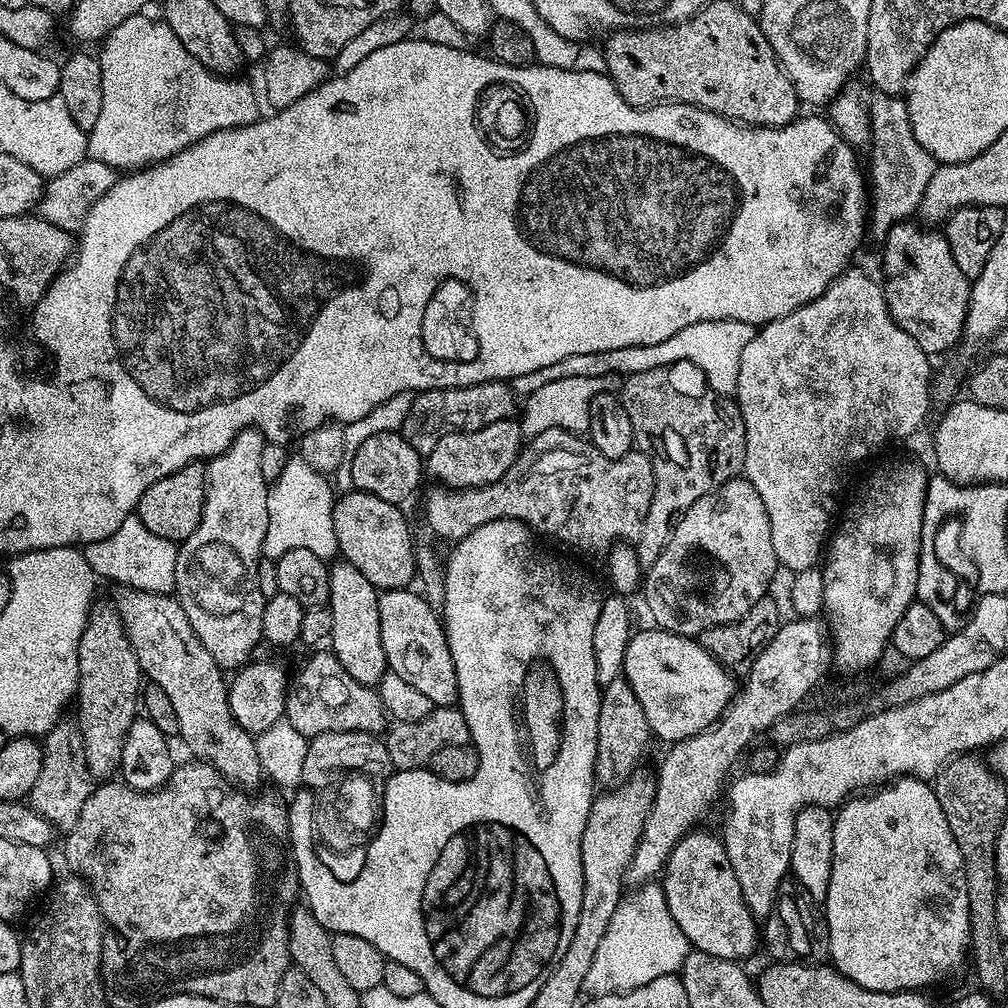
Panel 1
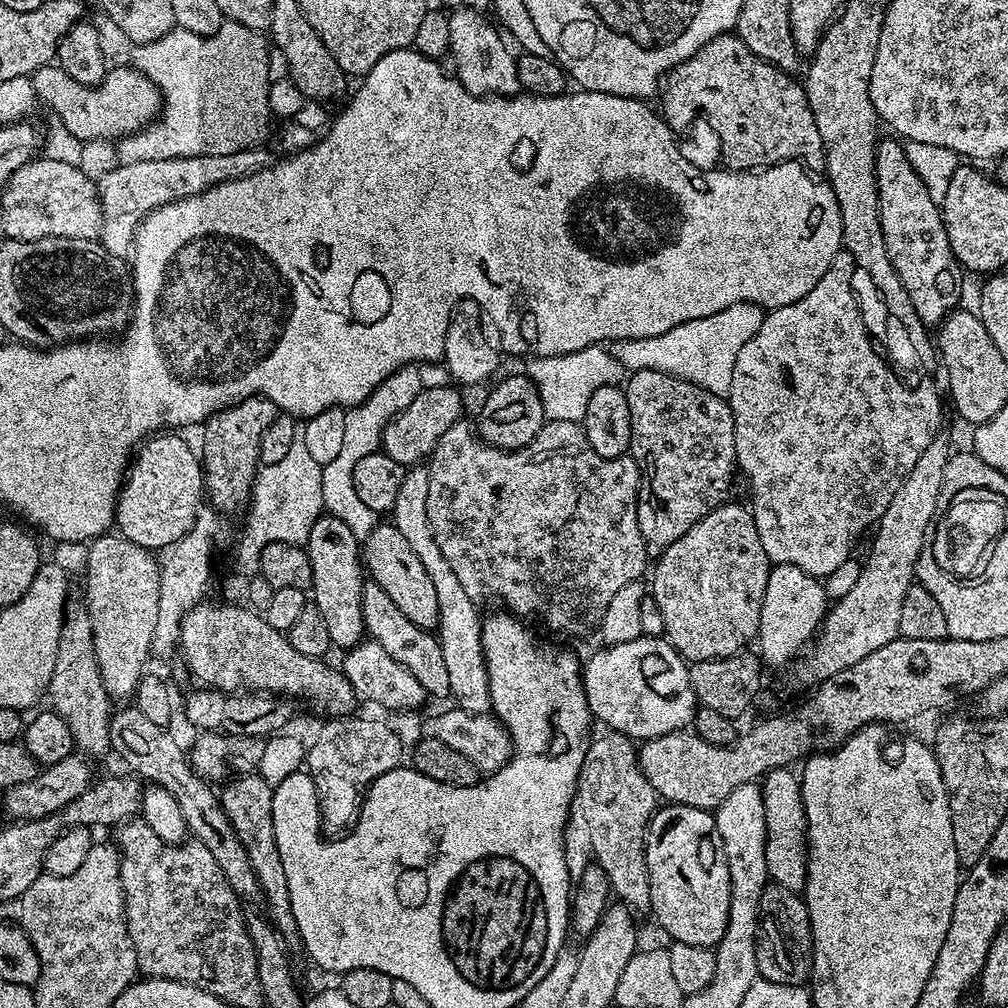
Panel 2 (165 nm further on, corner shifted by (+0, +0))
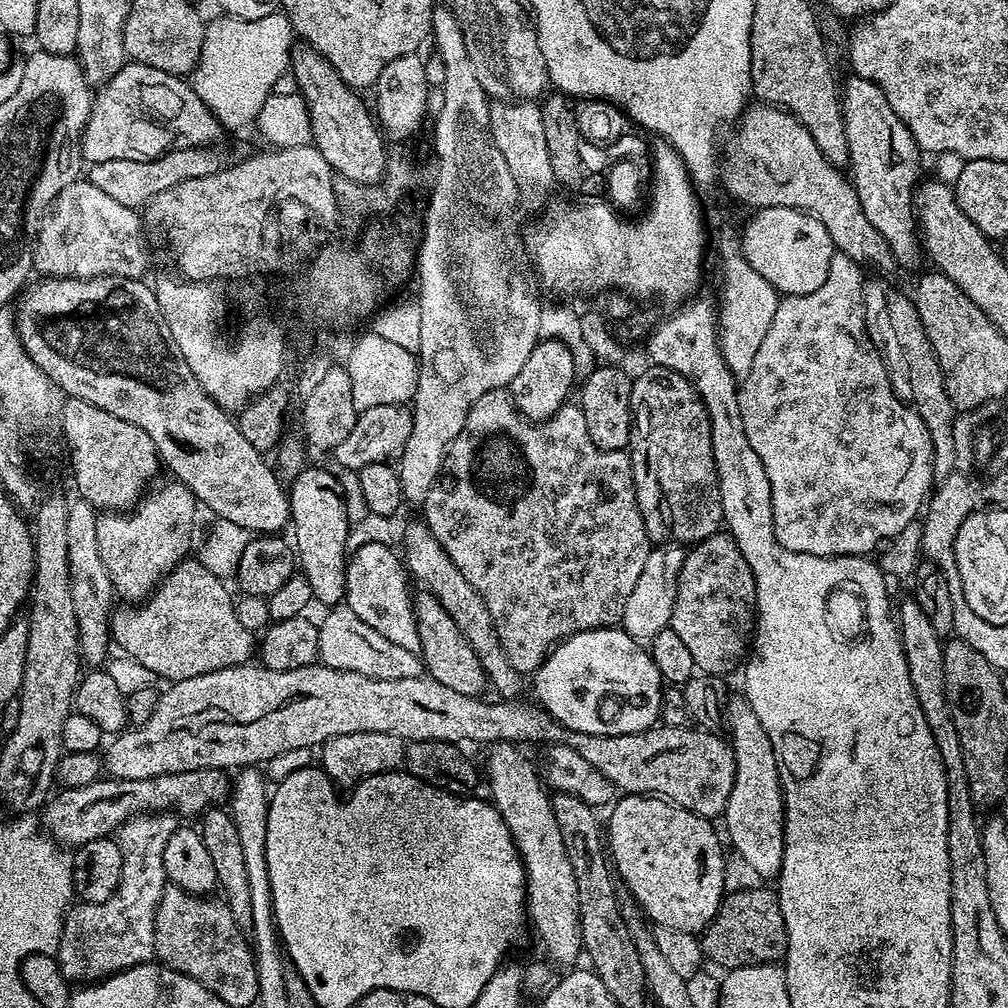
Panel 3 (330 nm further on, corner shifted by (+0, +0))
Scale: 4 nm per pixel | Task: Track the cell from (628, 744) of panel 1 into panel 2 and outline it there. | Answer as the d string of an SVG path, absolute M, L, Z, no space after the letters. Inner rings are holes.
M611 730L591 741L578 774L575 807L580 807L588 844L595 863L606 874L609 889L615 899L633 913L651 909L650 878L644 857L644 841L648 838L648 823L656 813L658 797L654 786L642 774L637 745L628 736Z

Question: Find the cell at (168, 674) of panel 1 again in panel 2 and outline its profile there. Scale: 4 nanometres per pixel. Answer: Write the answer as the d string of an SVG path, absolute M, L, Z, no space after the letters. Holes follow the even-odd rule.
M240 774L224 786L224 792L222 788L219 793L220 804L226 810L226 818L230 818L230 826L234 826L234 834L238 834L238 842L242 842L246 850L246 858L250 858L250 866L264 895L266 915L276 927L276 933L283 938L289 953L299 953L302 945L294 922L294 910L290 906L290 886L286 886L286 869L282 866L282 858L278 858L278 842L274 838L273 785L267 784L258 774Z

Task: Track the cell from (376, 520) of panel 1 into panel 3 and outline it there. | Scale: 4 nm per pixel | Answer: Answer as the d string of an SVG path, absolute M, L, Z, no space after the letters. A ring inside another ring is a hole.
M420 590L415 593L412 609L418 622L418 642L420 651L418 653L422 668L432 679L442 682L442 686L450 686L450 690L458 690L458 694L467 696L481 695L486 688L486 677L482 670L482 662L478 662L478 654L474 654L470 642L462 635L462 630L458 630L454 618L446 614L446 609L434 594Z

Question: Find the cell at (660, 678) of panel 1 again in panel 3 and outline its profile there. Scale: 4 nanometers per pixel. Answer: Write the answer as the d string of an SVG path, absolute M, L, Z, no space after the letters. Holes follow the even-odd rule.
M620 626L595 628L579 632L560 641L534 673L536 696L540 707L545 708L563 728L591 736L621 736L647 732L661 719L661 704L665 685L660 679L658 666L654 666L652 653L641 641L635 640Z

